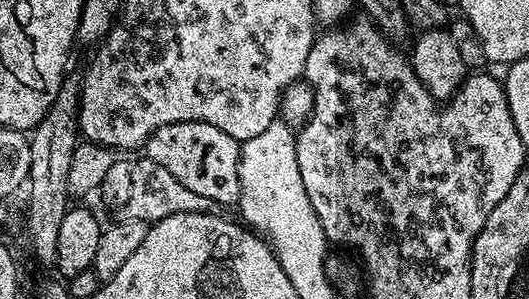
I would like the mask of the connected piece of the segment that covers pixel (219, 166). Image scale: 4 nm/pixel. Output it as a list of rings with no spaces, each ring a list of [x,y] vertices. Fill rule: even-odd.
[[[186,121],[185,123],[169,123],[162,125],[151,133],[145,146],[145,156],[153,159],[153,163],[161,163],[177,183],[189,187],[189,191],[197,191],[197,195],[205,195],[216,206],[234,206],[239,200],[241,183],[239,182],[240,142],[234,141],[225,131],[217,131],[209,123]]]

